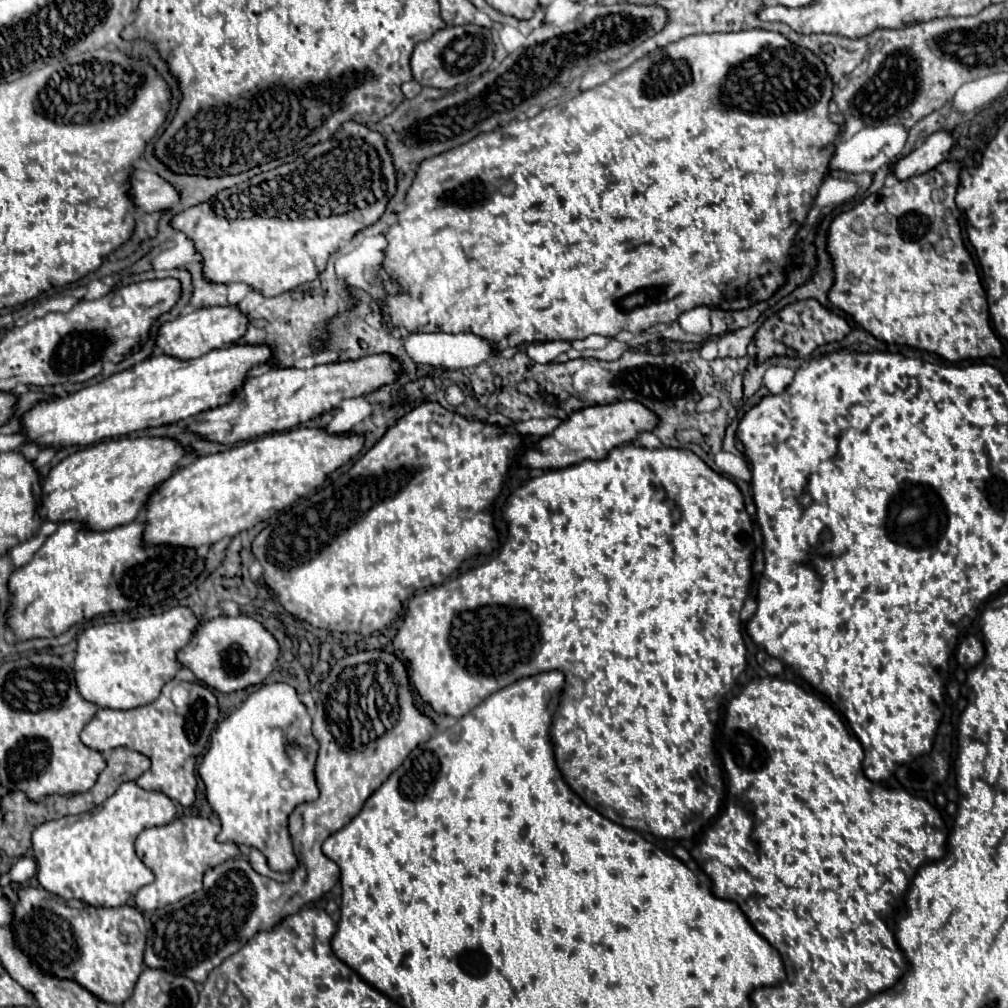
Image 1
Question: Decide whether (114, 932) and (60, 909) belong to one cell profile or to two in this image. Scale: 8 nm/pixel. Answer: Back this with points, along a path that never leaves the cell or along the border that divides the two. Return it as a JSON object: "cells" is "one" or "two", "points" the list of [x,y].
{"cells":"one","points":[[110,937],[99,932],[95,922]]}

